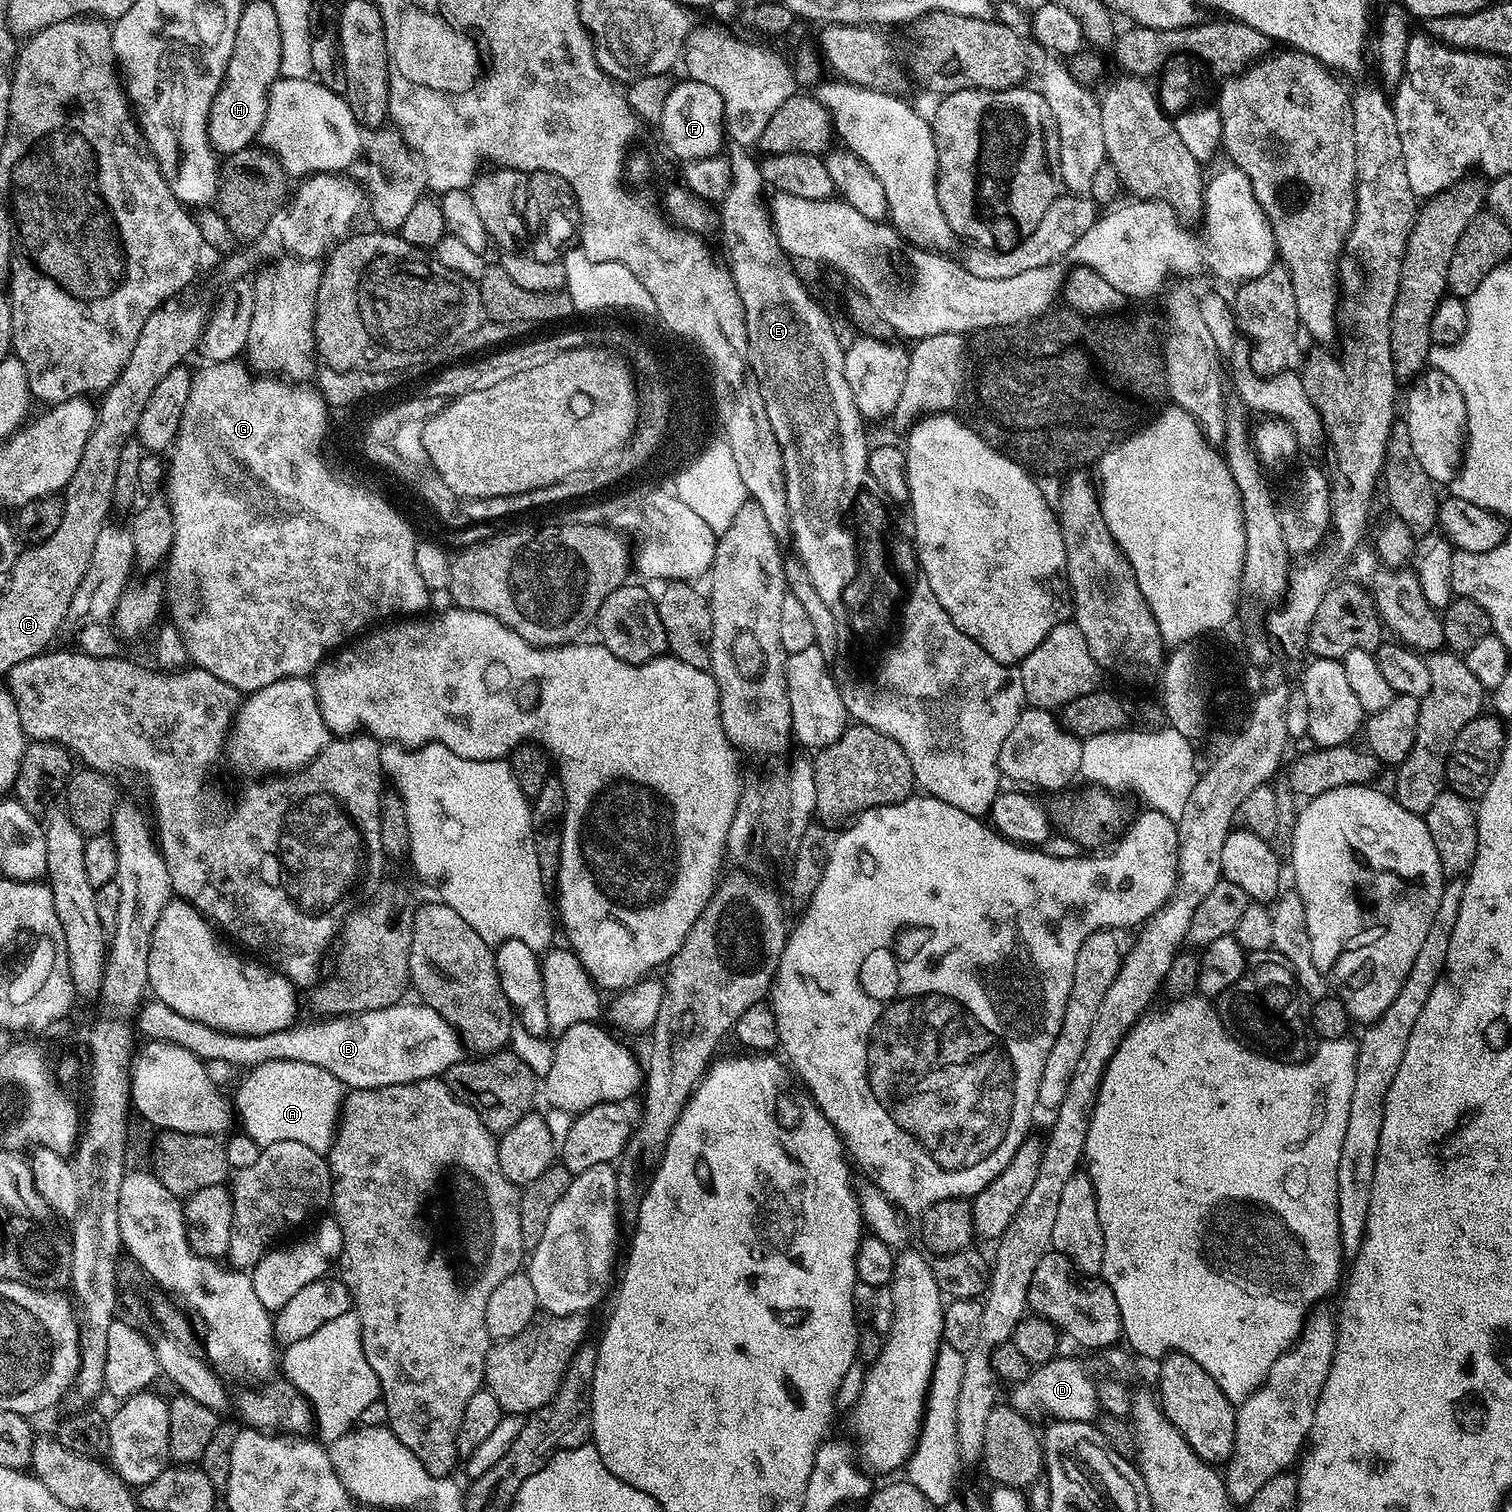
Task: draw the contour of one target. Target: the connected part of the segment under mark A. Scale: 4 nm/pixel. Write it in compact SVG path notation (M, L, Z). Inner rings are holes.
M268 1060L245 1076L244 1096L238 1097L236 1104L234 1100L245 1135L260 1147L292 1141L308 1146L315 1152L327 1153L343 1107L344 1087L340 1080L320 1066L297 1060Z

